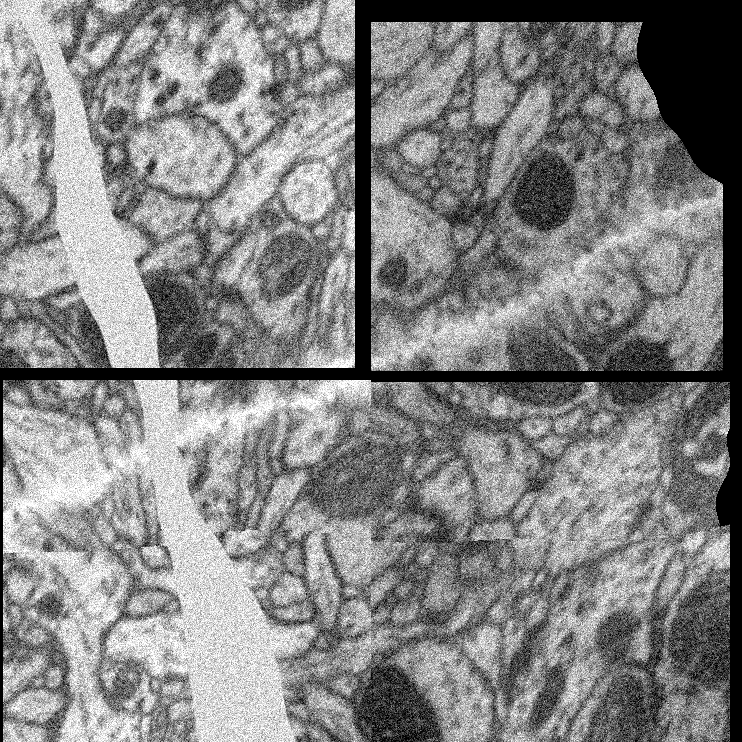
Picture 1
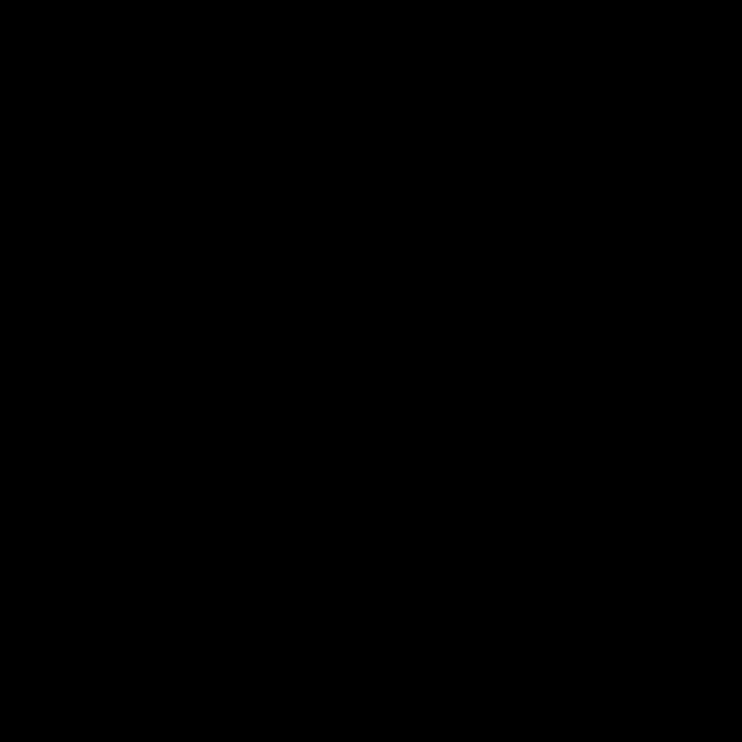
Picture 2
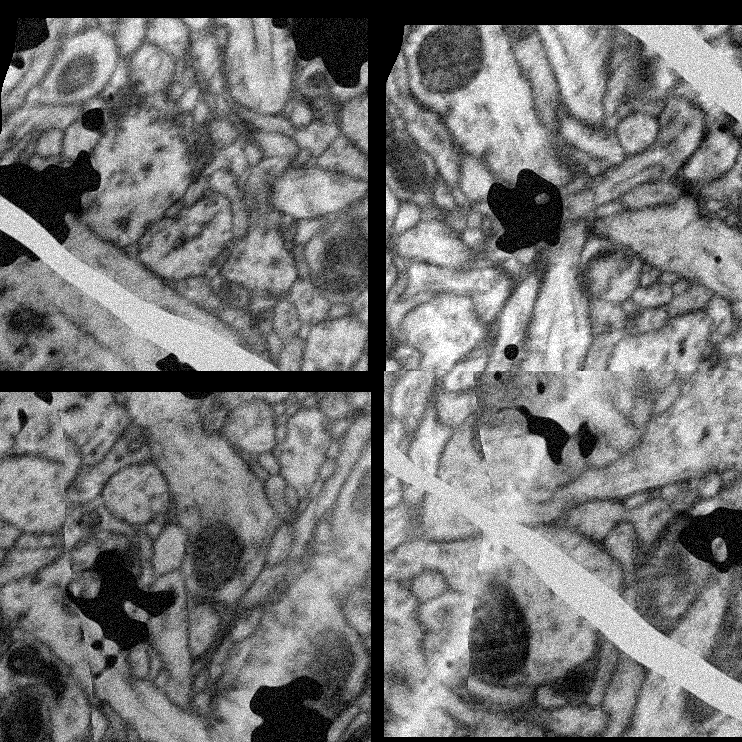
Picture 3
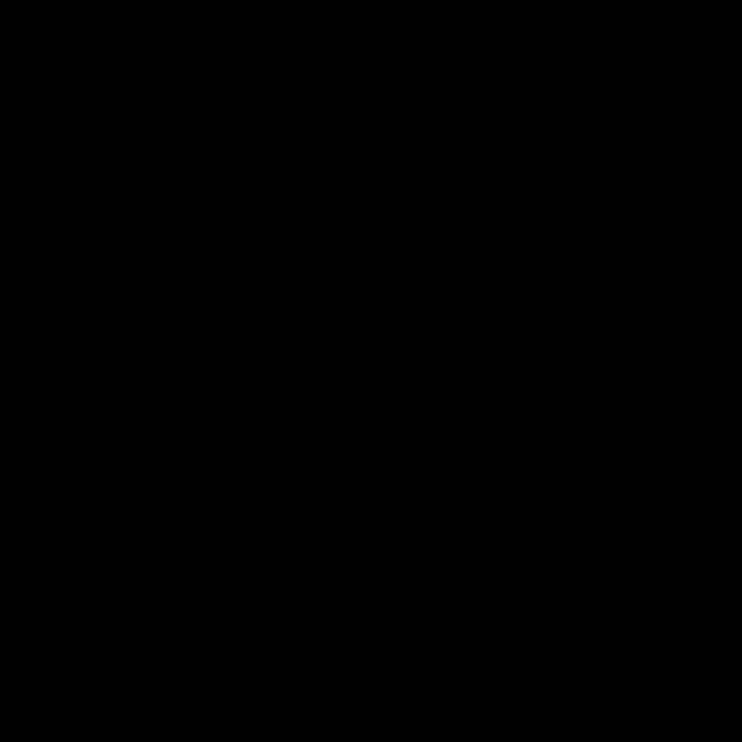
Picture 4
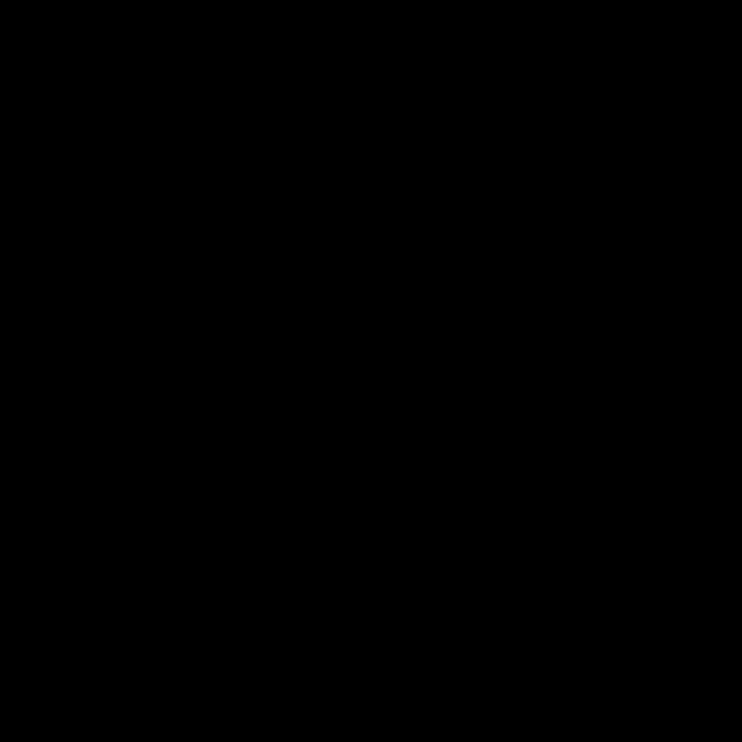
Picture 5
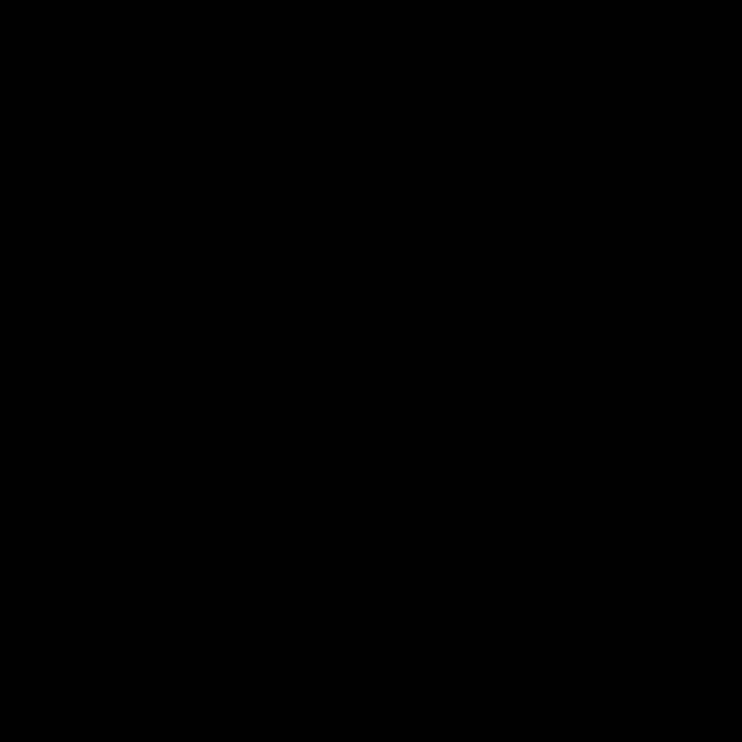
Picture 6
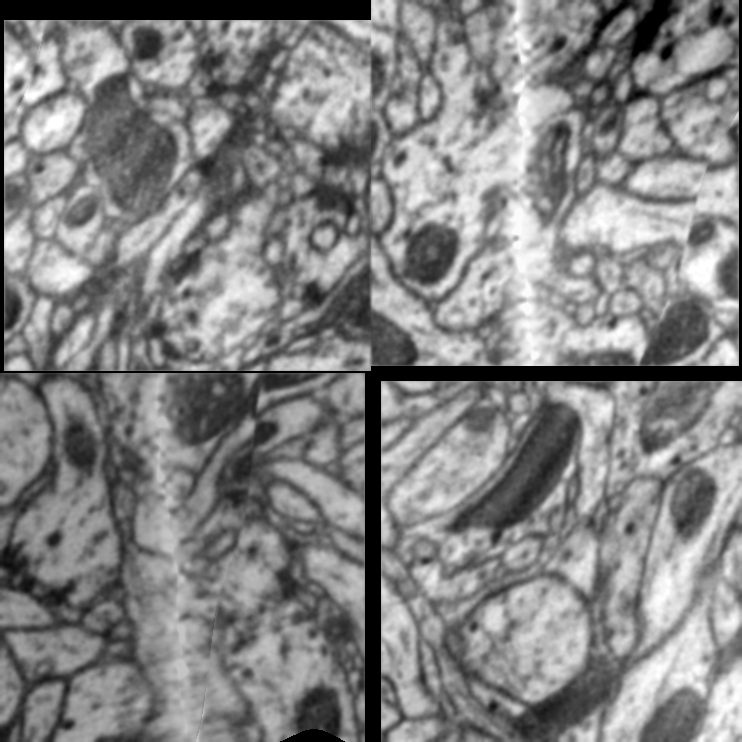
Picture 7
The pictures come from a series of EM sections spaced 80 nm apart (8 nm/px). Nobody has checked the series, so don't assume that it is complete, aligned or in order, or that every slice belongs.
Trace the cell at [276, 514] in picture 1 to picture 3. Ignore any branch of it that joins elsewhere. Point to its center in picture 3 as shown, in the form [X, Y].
[451, 410]

